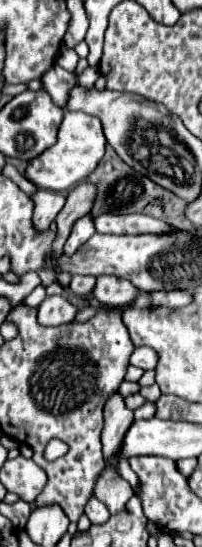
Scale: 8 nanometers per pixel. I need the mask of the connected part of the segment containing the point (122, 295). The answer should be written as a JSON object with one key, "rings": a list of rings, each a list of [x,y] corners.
{"rings":[[[99,276],[93,288],[93,296],[101,304],[125,306],[137,298],[139,290],[129,280],[119,280],[117,276]]]}

